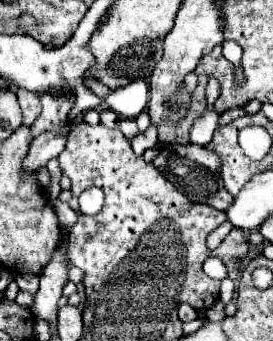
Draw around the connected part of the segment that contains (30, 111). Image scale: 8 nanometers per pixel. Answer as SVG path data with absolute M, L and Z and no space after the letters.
M16 89L16 97L22 107L24 123L32 125L32 121L36 119L36 113L40 113L40 101L36 101L36 93L32 93L28 89Z

